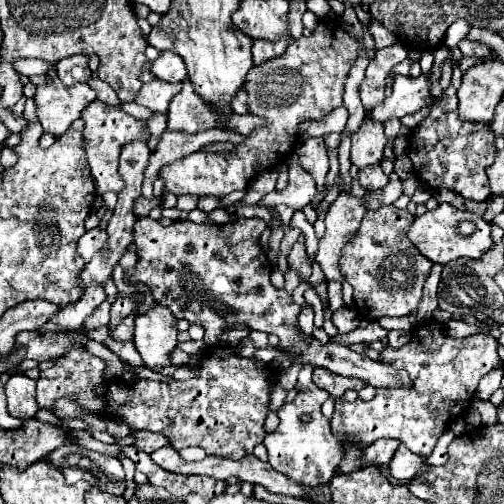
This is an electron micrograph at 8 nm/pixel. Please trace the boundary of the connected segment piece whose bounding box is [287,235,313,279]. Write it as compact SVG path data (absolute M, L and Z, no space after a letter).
M303 235L299 237L299 241L293 245L291 253L289 253L289 265L291 269L301 277L301 279L309 279L311 277L311 271L313 271L313 263L309 261L307 257L307 251L305 251L305 239Z

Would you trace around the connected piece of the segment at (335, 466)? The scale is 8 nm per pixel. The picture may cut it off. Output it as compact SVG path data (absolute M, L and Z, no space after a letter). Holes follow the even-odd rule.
M303 367L299 373L297 387L303 387L305 393L297 393L293 403L285 403L279 409L279 427L275 433L269 433L263 441L267 447L267 453L271 455L271 467L285 473L293 483L315 489L319 485L327 485L329 479L339 471L339 465L343 461L343 451L341 451L341 441L333 435L329 427L329 419L321 413L323 401L329 397L323 389L315 387L311 381L311 371L313 367ZM301 415L309 415L311 421L305 423L301 421Z

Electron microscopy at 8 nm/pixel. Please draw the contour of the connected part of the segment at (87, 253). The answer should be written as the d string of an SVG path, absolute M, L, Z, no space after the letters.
M91 229L91 231L87 231L87 233L79 239L79 243L77 243L77 253L85 259L85 263L89 263L89 261L93 259L93 255L103 249L105 241L107 241L107 233L105 233L105 231L101 231L101 229Z

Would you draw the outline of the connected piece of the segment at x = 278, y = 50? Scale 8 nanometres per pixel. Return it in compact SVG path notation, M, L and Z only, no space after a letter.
M255 39L253 41L253 65L259 67L265 61L281 57L285 49L287 49L287 43L267 43L265 39Z

